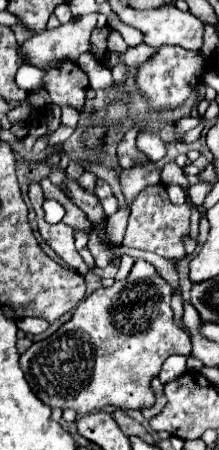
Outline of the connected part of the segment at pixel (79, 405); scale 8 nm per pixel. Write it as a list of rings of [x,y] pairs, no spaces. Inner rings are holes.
[[[136,260],[128,278],[92,292],[58,332],[34,342],[20,356],[34,394],[50,408],[72,408],[78,416],[110,406],[134,410],[152,406],[150,380],[158,376],[162,362],[172,354],[190,352],[190,338],[174,320],[170,296],[172,286],[158,270],[146,260]]]

